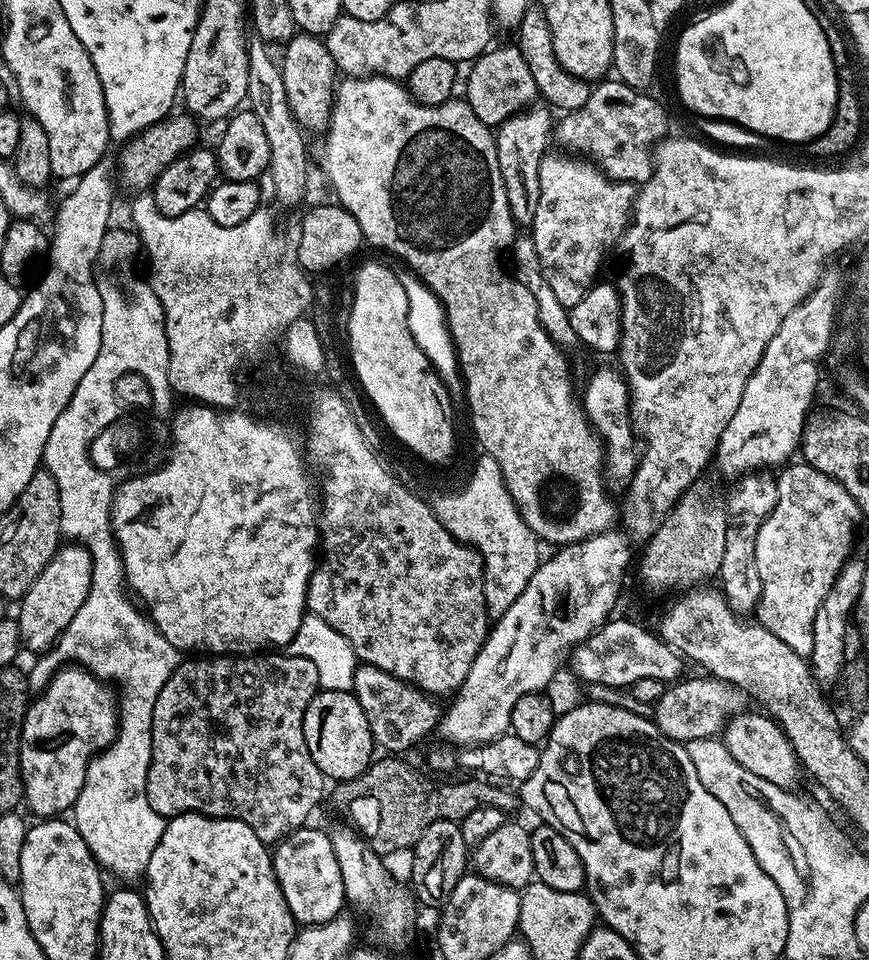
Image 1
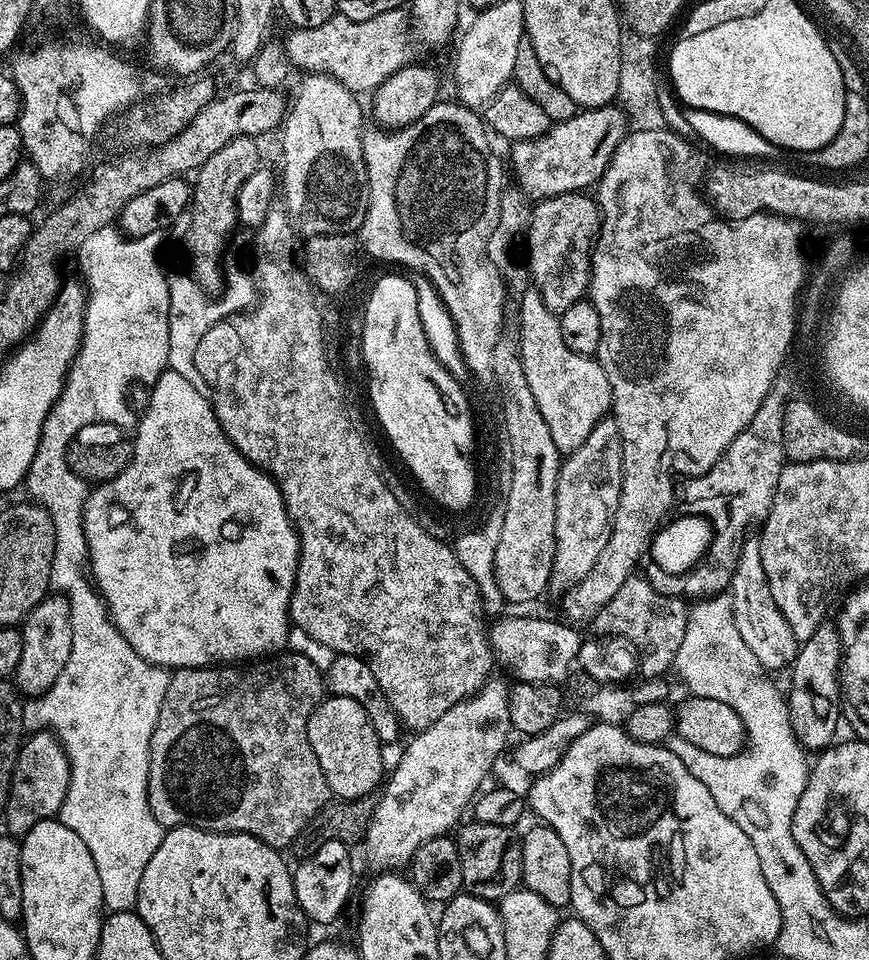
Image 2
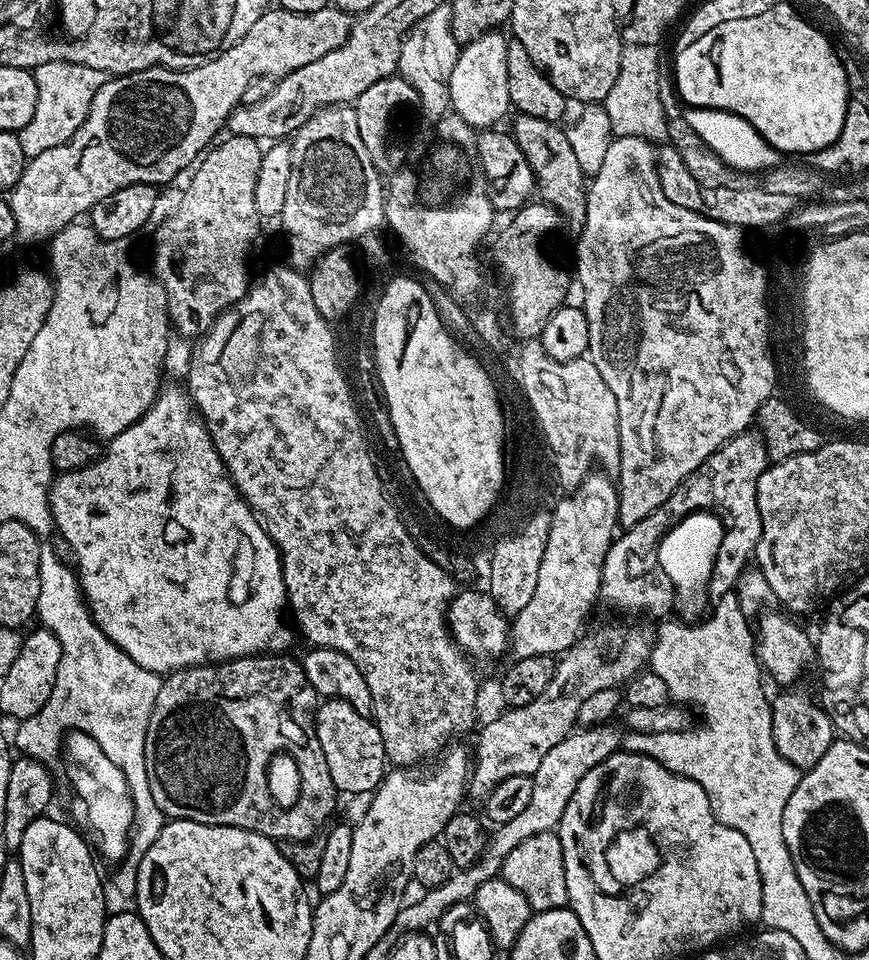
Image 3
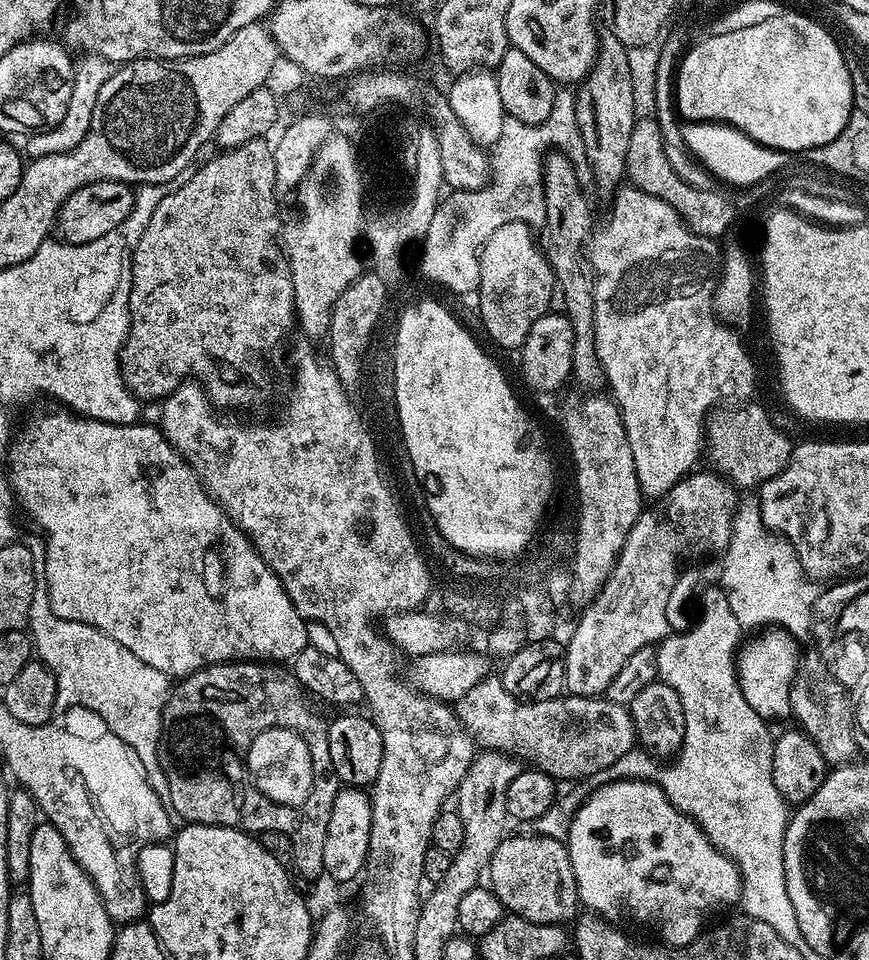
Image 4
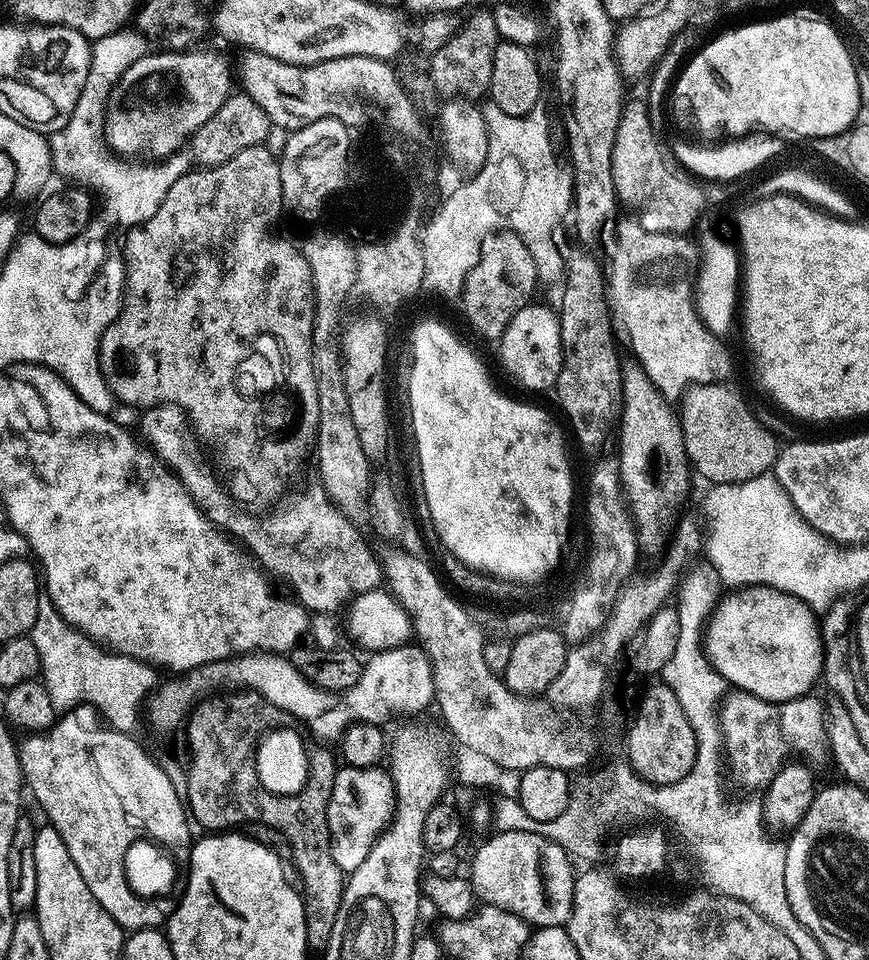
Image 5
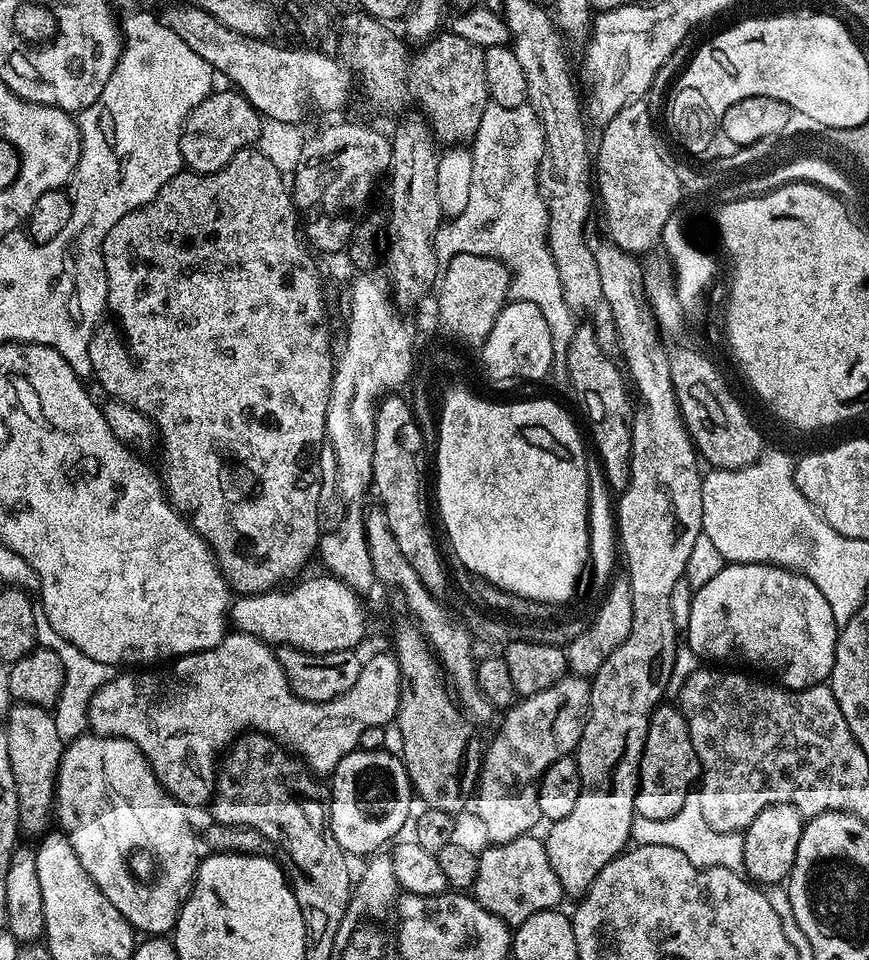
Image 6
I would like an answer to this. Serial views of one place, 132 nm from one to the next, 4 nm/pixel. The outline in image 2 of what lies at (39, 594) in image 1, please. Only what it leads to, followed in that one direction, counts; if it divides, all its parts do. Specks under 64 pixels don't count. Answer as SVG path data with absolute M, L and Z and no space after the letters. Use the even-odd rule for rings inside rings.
M49 594L30 610L20 628L22 638L22 658L14 673L14 684L25 697L41 696L62 674L62 666L70 659L72 627L70 626L70 606L68 599L59 594Z

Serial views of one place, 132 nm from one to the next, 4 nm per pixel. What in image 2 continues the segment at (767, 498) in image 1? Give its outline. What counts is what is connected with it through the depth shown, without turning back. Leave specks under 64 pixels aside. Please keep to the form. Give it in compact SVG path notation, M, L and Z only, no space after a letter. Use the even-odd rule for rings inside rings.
M748 534L743 539L738 564L734 569L730 587L734 626L738 626L738 634L742 634L742 642L754 654L757 665L764 668L787 669L796 658L798 641L794 638L794 630L782 618L782 610L778 610L778 602L774 602L774 594L770 594L770 582L766 578L766 566L762 566L762 550L760 537Z

